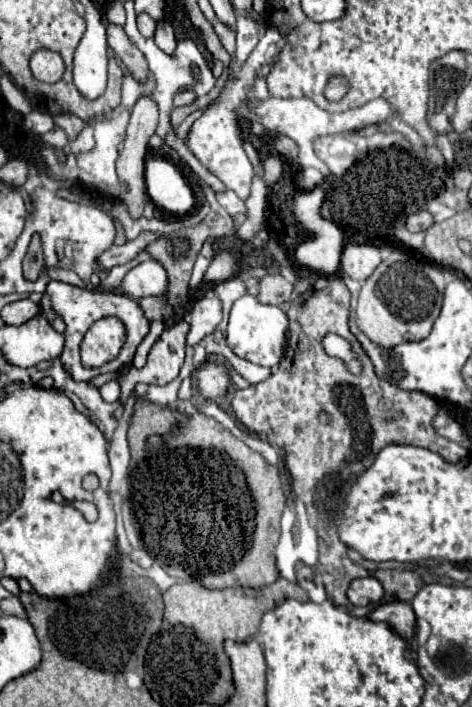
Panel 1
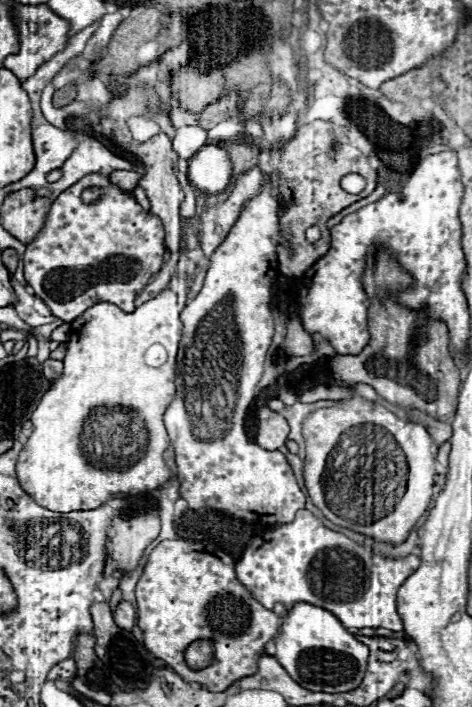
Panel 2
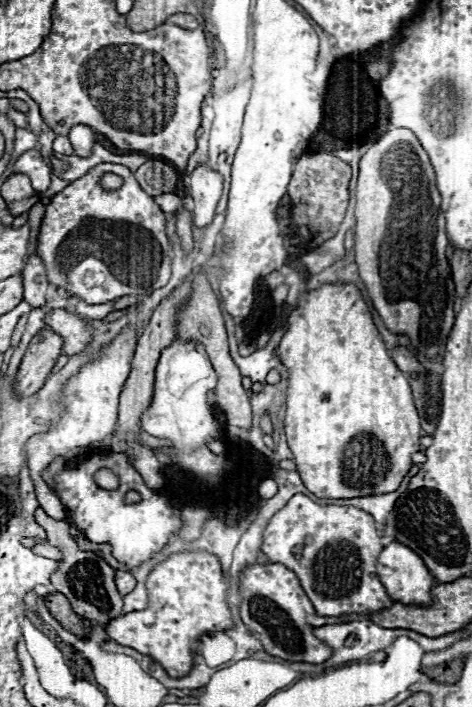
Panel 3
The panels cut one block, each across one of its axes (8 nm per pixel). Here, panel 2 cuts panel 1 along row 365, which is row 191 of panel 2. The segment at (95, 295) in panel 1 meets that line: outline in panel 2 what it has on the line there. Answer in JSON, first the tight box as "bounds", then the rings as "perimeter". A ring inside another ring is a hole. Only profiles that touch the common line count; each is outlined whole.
{"bounds":[24,174,166,322],"perimeter":[[[88,174],[54,200],[40,236],[26,246],[24,276],[34,288],[34,294],[46,302],[56,318],[74,322],[80,314],[84,314],[84,310],[100,302],[112,302],[124,312],[132,312],[136,308],[134,298],[138,292],[150,282],[152,274],[160,272],[164,264],[164,252],[166,246],[162,222],[152,212],[146,212],[130,192],[124,192],[112,184],[108,174]],[[90,186],[104,188],[104,196],[96,204],[84,204],[80,200],[82,190]]]}

